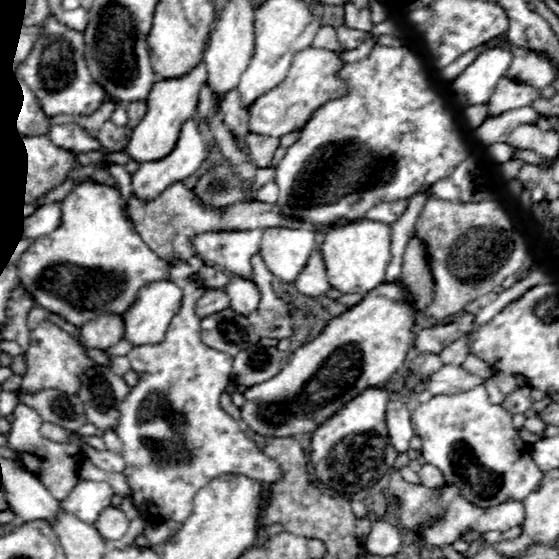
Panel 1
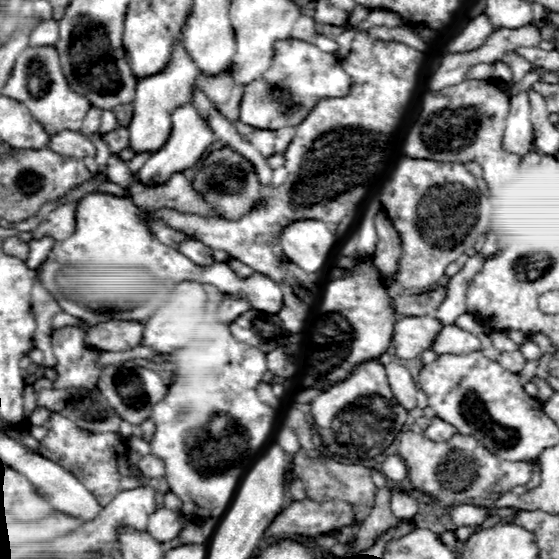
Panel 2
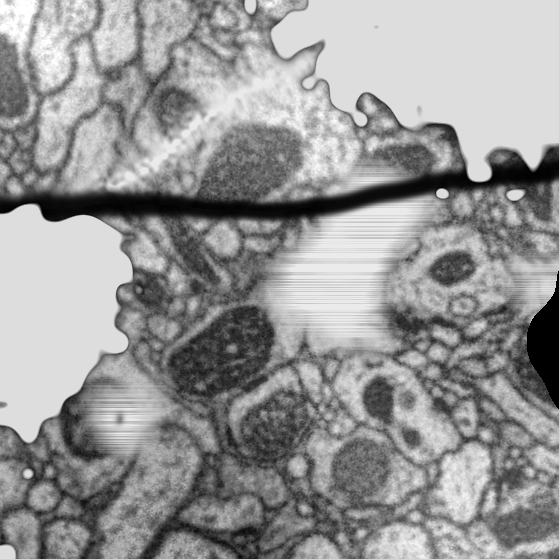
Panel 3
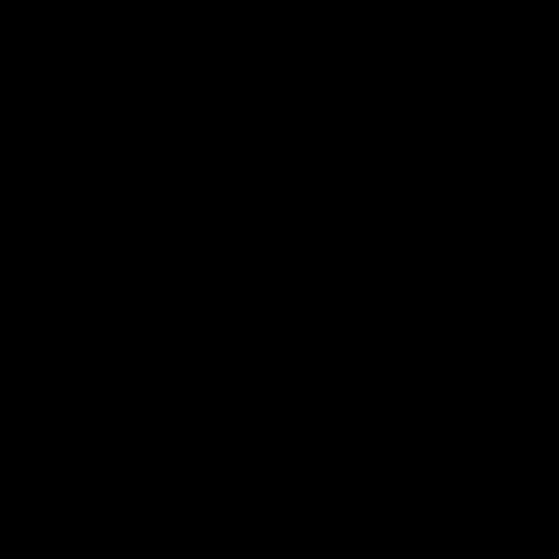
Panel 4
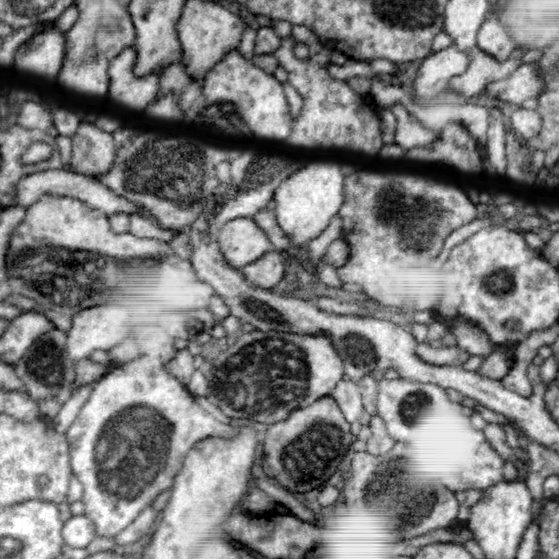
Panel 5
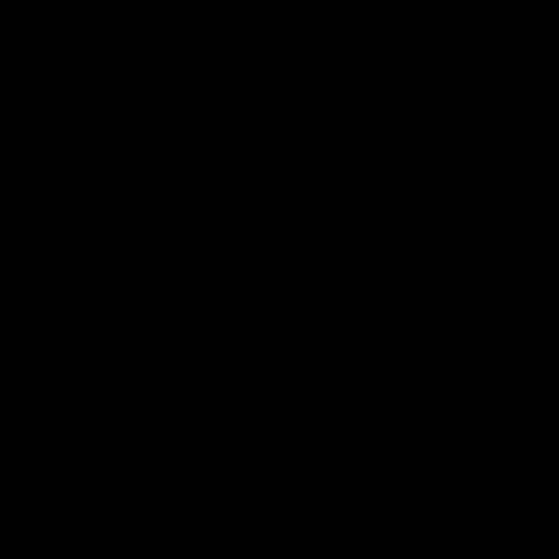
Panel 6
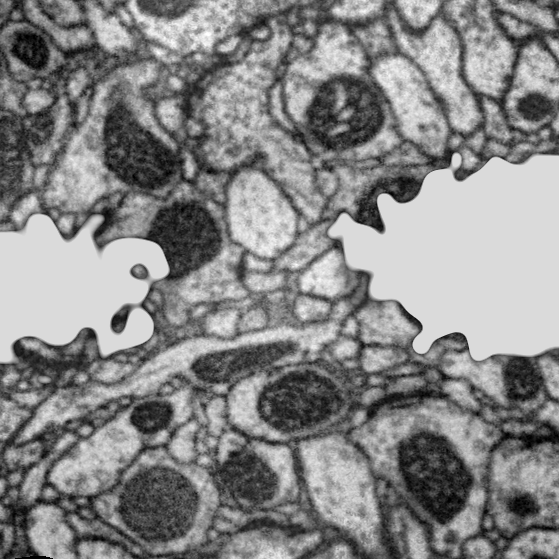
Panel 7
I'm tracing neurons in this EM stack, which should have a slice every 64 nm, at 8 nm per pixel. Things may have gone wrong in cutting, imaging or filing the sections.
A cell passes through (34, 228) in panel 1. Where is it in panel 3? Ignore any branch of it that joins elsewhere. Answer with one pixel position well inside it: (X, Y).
(305, 130)

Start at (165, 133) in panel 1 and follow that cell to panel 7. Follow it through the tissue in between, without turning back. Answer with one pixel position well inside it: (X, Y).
(436, 51)

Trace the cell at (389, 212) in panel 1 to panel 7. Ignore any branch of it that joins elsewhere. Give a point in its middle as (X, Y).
(211, 184)

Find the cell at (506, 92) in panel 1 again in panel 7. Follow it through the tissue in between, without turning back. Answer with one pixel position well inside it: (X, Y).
(66, 11)

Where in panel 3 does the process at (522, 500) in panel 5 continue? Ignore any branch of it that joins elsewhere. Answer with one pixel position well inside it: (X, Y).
(464, 477)

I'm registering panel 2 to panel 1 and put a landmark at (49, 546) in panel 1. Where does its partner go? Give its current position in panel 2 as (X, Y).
(104, 550)

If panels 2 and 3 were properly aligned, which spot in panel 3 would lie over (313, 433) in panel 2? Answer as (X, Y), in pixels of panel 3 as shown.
(227, 429)

